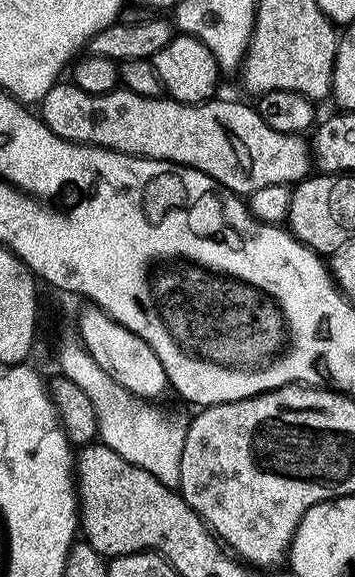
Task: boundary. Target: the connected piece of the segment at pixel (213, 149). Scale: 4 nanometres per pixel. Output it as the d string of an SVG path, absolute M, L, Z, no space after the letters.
M59 81L55 83L52 89L48 89L48 93L44 93L40 104L40 118L42 122L48 125L48 129L52 129L52 133L56 133L61 139L67 139L69 143L88 143L91 147L107 147L113 151L128 153L129 155L139 155L145 159L163 159L169 163L183 163L185 167L191 167L197 171L203 171L205 175L210 175L217 181L219 187L232 191L239 197L249 197L256 189L264 189L268 185L297 184L299 181L307 178L312 171L312 159L308 154L308 143L305 138L298 135L285 135L268 125L264 125L264 121L251 104L249 107L246 103L233 103L232 100L221 99L221 97L215 97L204 103L184 104L178 103L169 97L144 97L140 93L132 93L125 89L115 89L103 95L89 95L84 93L84 89L75 87L73 82L66 81L65 83L65 81Z

